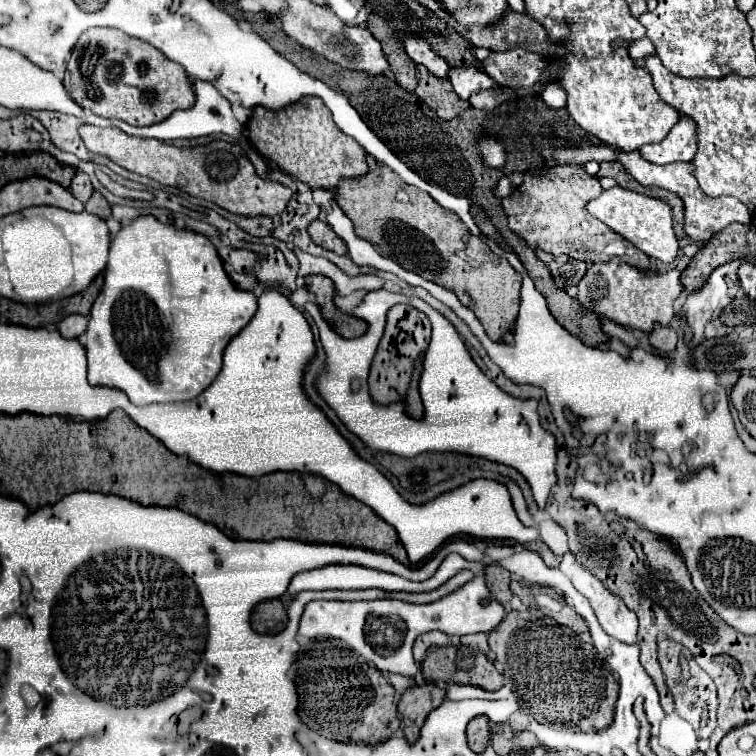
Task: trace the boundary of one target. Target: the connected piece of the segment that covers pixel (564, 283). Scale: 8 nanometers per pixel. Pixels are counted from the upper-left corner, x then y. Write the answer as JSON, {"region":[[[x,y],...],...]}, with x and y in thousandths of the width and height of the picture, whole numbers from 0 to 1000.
{"region":[[[710,332],[710,340],[726,353],[739,382],[763,377],[774,364],[774,345],[758,345],[755,340],[731,340],[721,332]]]}

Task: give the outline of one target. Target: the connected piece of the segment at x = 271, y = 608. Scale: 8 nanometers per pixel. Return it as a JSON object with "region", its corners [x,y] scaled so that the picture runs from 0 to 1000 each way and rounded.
{"region":[[[369,792],[348,795],[335,806],[332,827],[340,837],[369,837],[380,824],[380,806]]]}

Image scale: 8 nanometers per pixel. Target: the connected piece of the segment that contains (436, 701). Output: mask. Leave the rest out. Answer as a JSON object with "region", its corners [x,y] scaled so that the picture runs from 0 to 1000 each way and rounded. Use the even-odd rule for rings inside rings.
{"region":[[[562,903],[557,909],[544,909],[533,917],[528,927],[528,946],[533,948],[533,970],[541,983],[554,978],[554,967],[565,951],[565,946],[578,938],[589,925],[589,911],[573,903]]]}

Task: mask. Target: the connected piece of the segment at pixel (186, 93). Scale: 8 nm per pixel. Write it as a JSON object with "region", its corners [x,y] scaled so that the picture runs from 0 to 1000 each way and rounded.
{"region":[[[134,36],[115,38],[104,49],[102,60],[97,62],[97,70],[86,94],[86,118],[110,144],[118,144],[131,155],[163,157],[171,165],[181,165],[181,168],[213,163],[229,147],[250,144],[258,136],[258,123],[245,89],[224,81],[216,70],[210,70],[210,65],[202,65],[202,60],[181,49],[165,46],[155,38],[134,38]]]}

